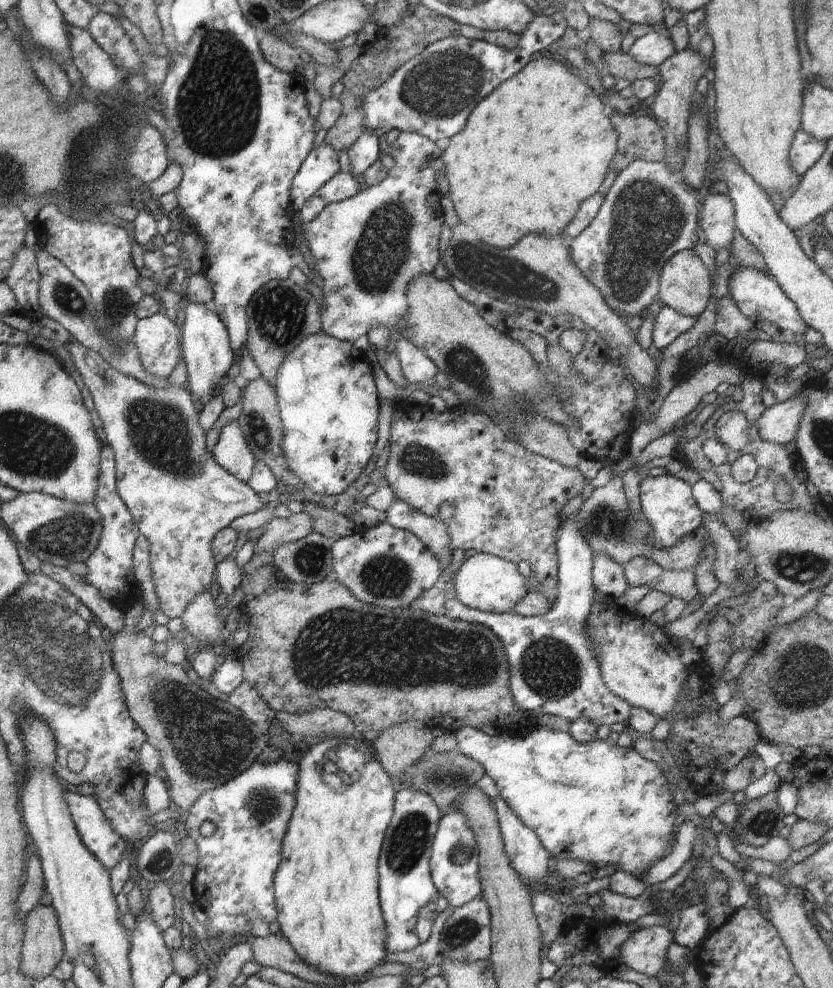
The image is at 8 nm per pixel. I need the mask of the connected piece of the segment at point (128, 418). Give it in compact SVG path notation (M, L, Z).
M76 340L66 342L63 347L93 396L106 442L114 451L118 496L132 515L139 534L150 543L151 580L160 609L170 619L181 617L188 604L192 604L200 592L210 592L216 582L217 562L212 556L211 544L214 536L220 532L220 496L228 496L228 492L232 492L232 484L240 484L240 488L248 488L248 492L254 490L226 472L208 452L205 432L198 422L201 412L194 408L186 388L172 385L168 388L150 388L140 380L118 372L98 352L82 346Z

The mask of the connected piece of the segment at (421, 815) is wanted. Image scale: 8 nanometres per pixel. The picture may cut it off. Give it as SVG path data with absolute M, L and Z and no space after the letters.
M410 789L395 793L393 815L384 835L378 861L379 899L386 922L388 953L408 952L421 944L416 936L418 911L430 901L437 901L439 896L432 880L429 860L441 816L434 799L428 794Z

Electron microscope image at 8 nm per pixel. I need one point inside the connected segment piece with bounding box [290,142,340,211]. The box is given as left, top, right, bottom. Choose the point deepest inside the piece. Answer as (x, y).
(322, 163)

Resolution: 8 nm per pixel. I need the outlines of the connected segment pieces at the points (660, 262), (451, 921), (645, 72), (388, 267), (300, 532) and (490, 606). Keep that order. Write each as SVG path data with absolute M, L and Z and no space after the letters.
M636 160L632 164L628 165L628 168L624 168L622 172L617 174L612 187L608 194L606 194L602 206L598 211L598 214L591 220L590 224L581 232L578 236L568 240L568 250L570 250L570 256L572 256L572 262L576 264L576 268L582 272L604 297L606 304L610 307L612 312L618 312L623 319L633 318L634 316L645 316L645 311L648 310L654 301L660 299L659 292L659 280L664 265L681 250L688 249L693 250L698 242L702 240L699 226L699 217L701 212L700 196L698 196L698 190L692 190L686 182L684 182L684 176L681 174L681 170L676 170L672 166L668 166L665 161L662 162L648 162L647 160Z
M474 898L464 906L455 908L452 914L444 921L438 943L439 956L458 960L458 962L476 962L486 960L491 954L491 912L487 902Z
M621 51L616 54L604 53L602 56L604 56L605 73L616 79L628 81L644 80L645 78L653 79L660 72L658 66L640 64L632 56Z
M401 131L391 147L396 164L388 178L352 198L328 203L310 224L302 225L322 278L322 331L363 350L370 345L366 337L370 328L398 328L400 318L408 312L408 282L438 266L438 243L446 222L443 193L436 182L438 174L445 172L443 150L408 131Z
M303 510L300 513L292 513L288 518L274 517L262 526L264 534L258 538L254 553L272 553L272 550L276 550L282 544L299 541L314 531L313 526L310 514Z
M476 553L467 558L451 580L456 600L464 606L487 613L508 614L524 600L528 593L526 576L518 570L517 563L508 562L490 553Z

